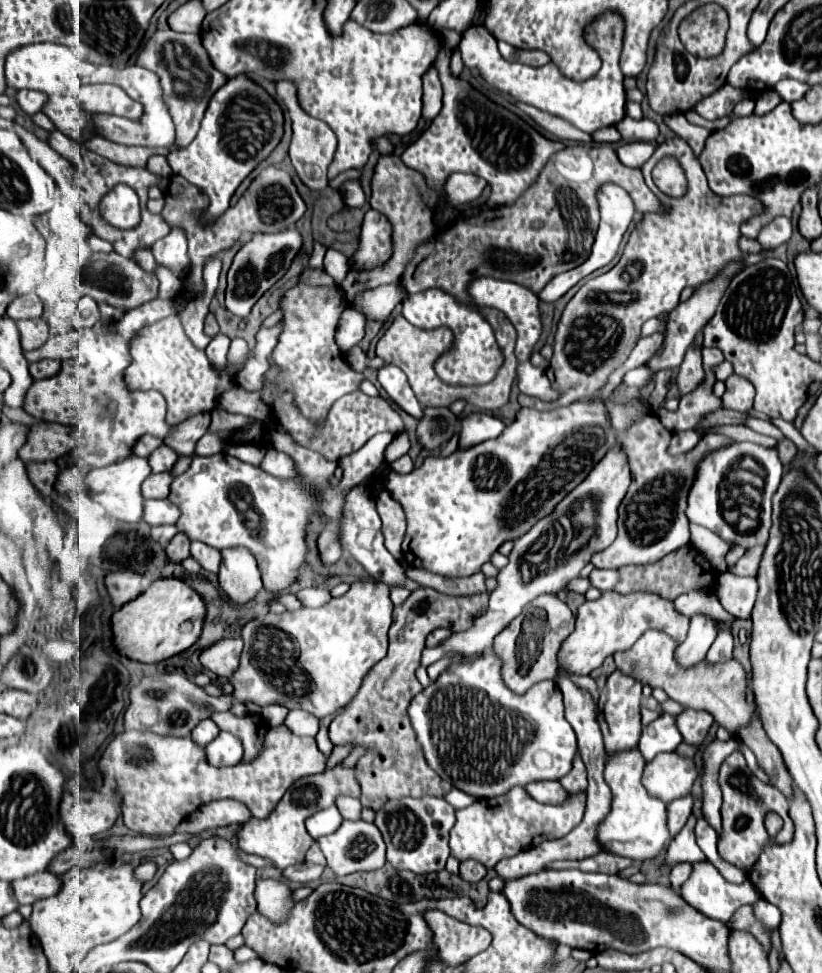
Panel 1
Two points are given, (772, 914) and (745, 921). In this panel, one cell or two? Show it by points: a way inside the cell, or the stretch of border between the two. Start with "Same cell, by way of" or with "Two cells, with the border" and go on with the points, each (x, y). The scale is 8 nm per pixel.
Two cells, with the border (751, 905), (751, 910), (757, 924), (763, 928), (763, 932), (766, 932), (769, 937)

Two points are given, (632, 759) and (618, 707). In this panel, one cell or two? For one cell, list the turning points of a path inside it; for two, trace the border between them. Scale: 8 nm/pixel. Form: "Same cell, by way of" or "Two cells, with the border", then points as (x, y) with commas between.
Two cells, with the border (607, 756), (610, 756), (612, 753), (618, 751), (628, 750), (634, 748), (635, 746), (638, 746)

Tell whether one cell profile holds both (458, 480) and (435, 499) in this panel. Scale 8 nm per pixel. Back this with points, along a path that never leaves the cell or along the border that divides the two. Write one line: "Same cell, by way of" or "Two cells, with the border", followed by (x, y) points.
Same cell, by way of (458, 483)

